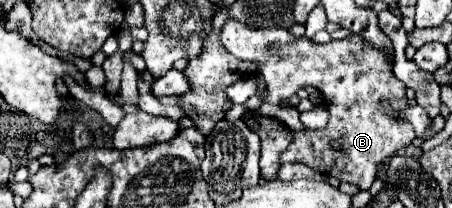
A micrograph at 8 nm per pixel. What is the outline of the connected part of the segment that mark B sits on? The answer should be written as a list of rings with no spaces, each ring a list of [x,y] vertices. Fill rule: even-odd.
[[[228,18],[220,30],[220,42],[236,58],[260,64],[260,74],[267,84],[267,96],[264,102],[278,106],[282,100],[290,99],[293,94],[305,86],[314,86],[324,94],[324,100],[326,100],[326,106],[330,112],[330,120],[328,120],[326,128],[292,132],[294,140],[290,144],[290,148],[282,154],[282,158],[280,158],[282,164],[300,162],[300,164],[306,164],[312,170],[318,170],[318,172],[332,176],[340,182],[350,182],[350,184],[356,184],[360,190],[368,190],[376,178],[378,164],[386,156],[392,156],[396,150],[412,144],[412,140],[416,138],[410,122],[396,118],[396,116],[388,116],[382,110],[382,100],[389,101],[391,105],[407,103],[406,86],[392,74],[392,64],[388,62],[388,58],[384,58],[380,54],[380,50],[364,44],[364,40],[360,40],[358,36],[348,36],[344,40],[330,40],[328,44],[312,44],[308,38],[294,38],[290,32],[286,32],[282,28],[270,28],[270,30],[268,28],[250,28],[248,24]],[[330,140],[340,140],[342,152],[334,152],[330,148]]]

